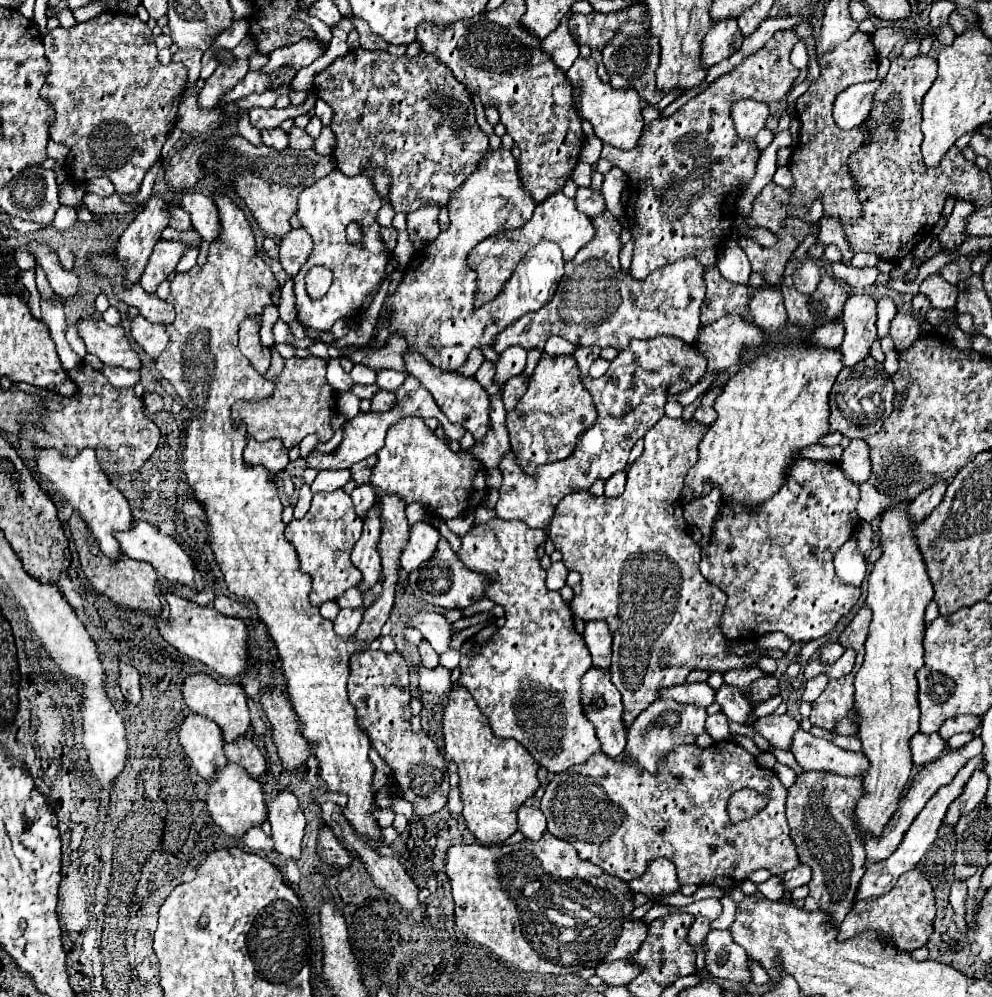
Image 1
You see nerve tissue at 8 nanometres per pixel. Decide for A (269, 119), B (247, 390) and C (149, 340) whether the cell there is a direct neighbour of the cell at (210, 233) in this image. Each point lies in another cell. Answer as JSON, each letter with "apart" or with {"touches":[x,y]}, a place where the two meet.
{"A":"apart","B":{"touches":[218,218]},"C":"apart"}

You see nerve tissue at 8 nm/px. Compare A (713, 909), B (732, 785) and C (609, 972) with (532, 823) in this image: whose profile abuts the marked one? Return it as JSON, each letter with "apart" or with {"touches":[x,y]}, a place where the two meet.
{"A":"apart","B":{"touches":[545,817]},"C":"apart"}

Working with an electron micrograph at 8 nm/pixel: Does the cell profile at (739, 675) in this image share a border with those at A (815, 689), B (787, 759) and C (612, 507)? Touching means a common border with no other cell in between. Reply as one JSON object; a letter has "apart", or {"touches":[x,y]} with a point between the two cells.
{"A":"apart","B":"apart","C":{"touches":[737,668]}}

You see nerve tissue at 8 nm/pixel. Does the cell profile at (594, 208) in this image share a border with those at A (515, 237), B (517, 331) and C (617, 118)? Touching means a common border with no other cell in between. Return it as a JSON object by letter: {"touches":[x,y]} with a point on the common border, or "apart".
{"A":{"touches":[580,210]},"B":{"touches":[599,214]},"C":"apart"}

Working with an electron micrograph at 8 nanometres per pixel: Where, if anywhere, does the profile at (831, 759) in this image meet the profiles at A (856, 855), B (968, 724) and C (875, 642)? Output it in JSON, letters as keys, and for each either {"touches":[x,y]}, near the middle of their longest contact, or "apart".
{"A":{"touches":[833,773]},"B":"apart","C":{"touches":[868,763]}}

